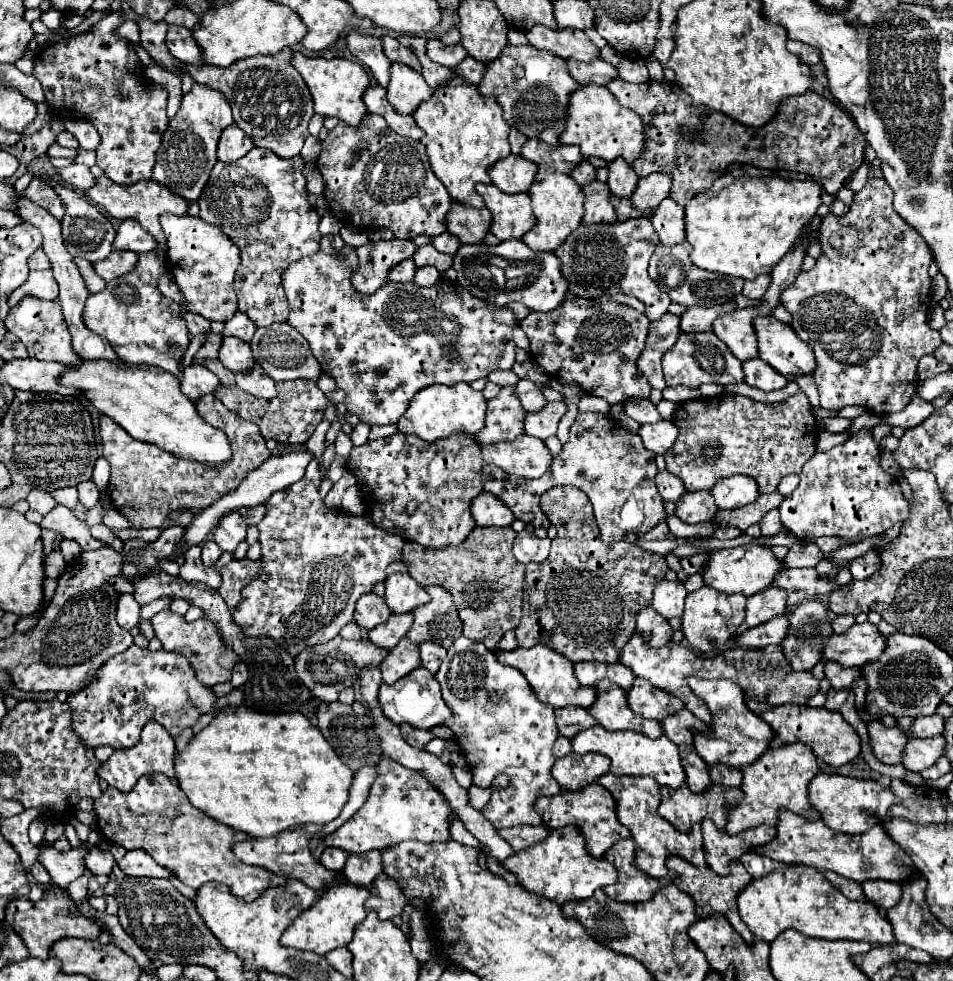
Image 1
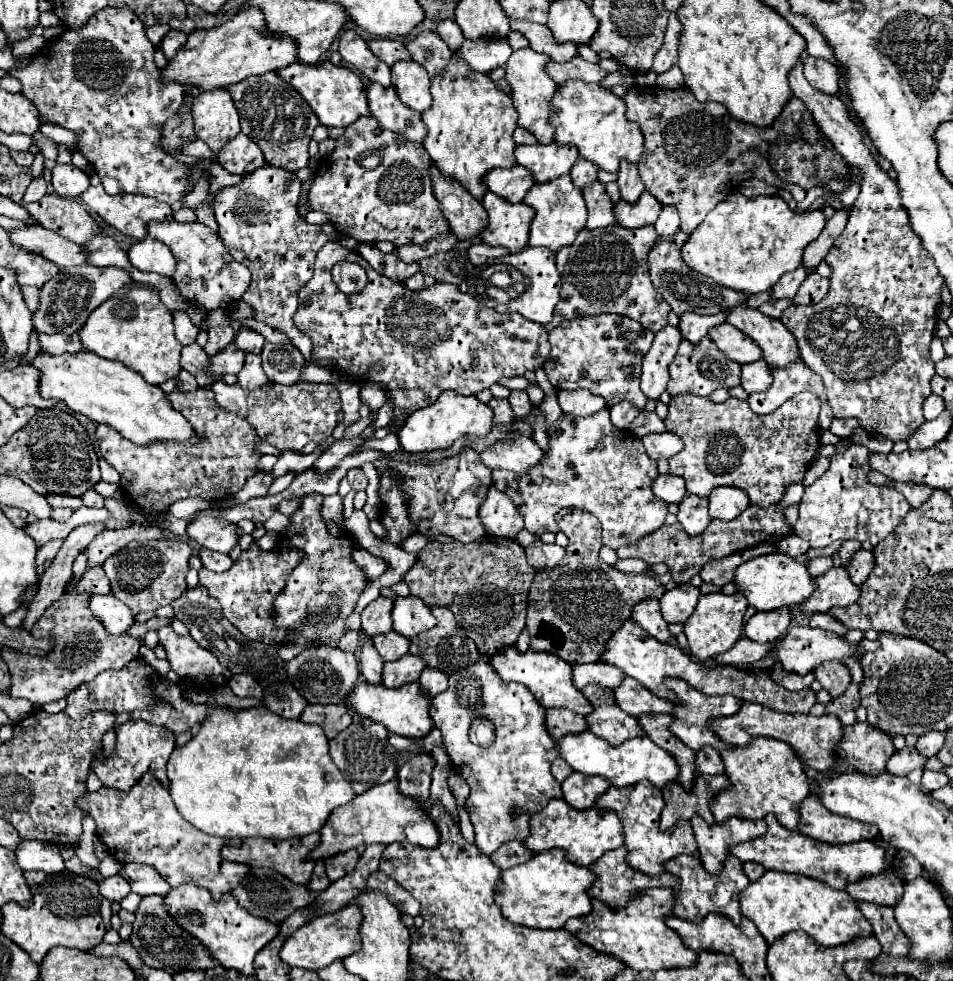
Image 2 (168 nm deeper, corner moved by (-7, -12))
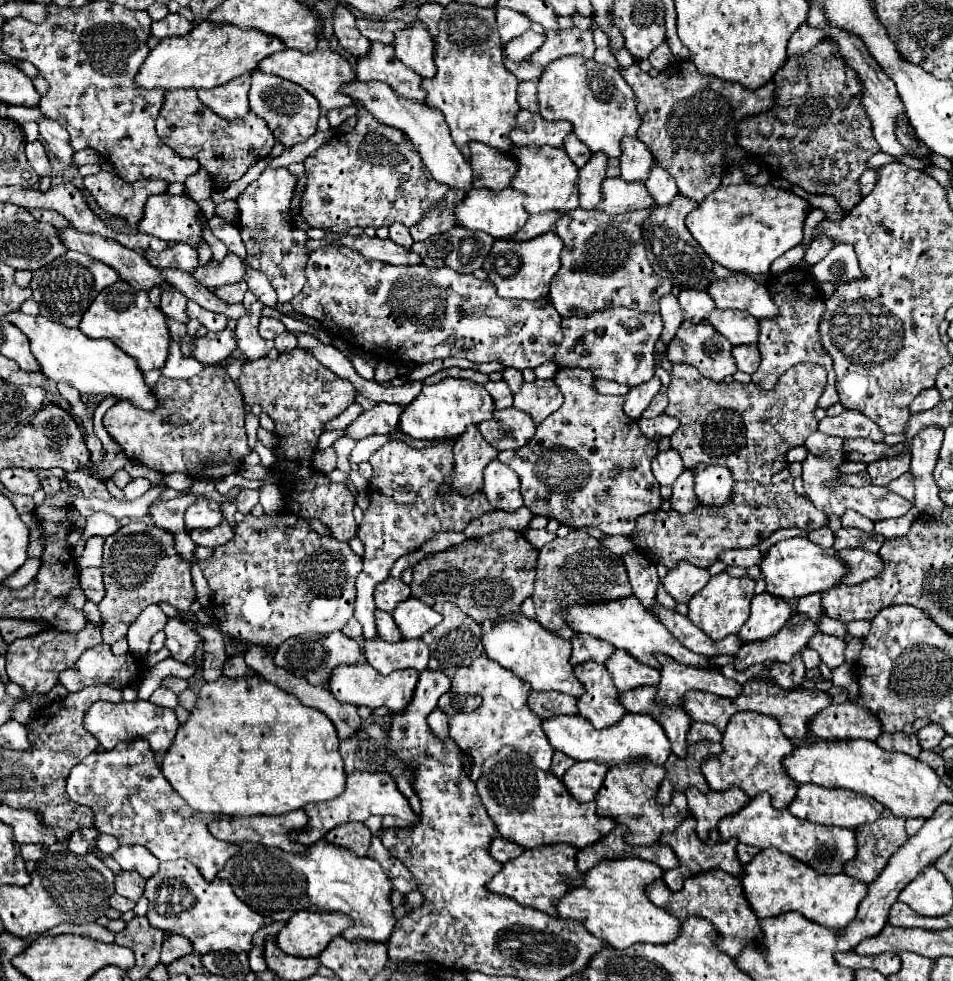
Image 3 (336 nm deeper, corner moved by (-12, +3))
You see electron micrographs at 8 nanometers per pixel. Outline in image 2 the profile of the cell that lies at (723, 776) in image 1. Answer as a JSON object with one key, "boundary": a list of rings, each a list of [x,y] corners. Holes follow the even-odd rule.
{"boundary":[[[702,748],[696,754],[696,764],[698,764],[700,774],[710,774],[710,776],[724,774],[724,762],[714,748]]]}

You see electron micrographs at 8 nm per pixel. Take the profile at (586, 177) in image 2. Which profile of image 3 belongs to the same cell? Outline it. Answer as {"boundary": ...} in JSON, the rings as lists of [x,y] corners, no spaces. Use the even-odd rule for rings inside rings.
{"boundary":[[[573,133],[569,135],[569,137],[565,137],[565,145],[563,145],[563,149],[567,151],[567,155],[571,157],[571,161],[581,169],[587,161],[589,161],[589,157],[591,157],[591,151],[587,149],[587,145],[585,143],[581,143]]]}

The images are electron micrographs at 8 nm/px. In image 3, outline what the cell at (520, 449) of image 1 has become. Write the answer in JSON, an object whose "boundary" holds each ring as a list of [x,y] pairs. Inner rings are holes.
{"boundary":[[[509,407],[495,411],[493,419],[479,425],[479,431],[491,447],[495,447],[497,451],[505,451],[527,445],[535,435],[535,423],[529,415],[521,413],[515,407]]]}

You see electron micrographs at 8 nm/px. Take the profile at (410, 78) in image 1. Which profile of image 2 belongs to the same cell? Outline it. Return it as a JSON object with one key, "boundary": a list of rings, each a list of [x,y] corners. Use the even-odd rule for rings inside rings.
{"boundary":[[[414,60],[396,62],[392,66],[392,84],[404,106],[416,112],[424,112],[430,108],[432,102],[430,78],[418,62]]]}

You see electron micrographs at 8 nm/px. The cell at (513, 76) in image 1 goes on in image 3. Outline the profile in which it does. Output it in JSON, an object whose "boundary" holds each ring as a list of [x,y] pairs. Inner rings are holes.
{"boundary":[[[525,31],[513,41],[509,41],[509,45],[505,45],[505,55],[511,61],[523,61],[531,53],[535,53],[543,45],[543,41],[545,41],[545,35],[539,35],[535,31]]]}

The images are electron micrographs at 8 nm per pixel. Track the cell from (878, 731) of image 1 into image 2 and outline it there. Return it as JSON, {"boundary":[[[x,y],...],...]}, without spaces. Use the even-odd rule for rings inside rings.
{"boundary":[[[856,722],[844,728],[844,738],[840,742],[838,756],[848,758],[858,772],[878,776],[886,770],[888,756],[892,756],[894,744],[886,732],[880,732],[868,722]]]}

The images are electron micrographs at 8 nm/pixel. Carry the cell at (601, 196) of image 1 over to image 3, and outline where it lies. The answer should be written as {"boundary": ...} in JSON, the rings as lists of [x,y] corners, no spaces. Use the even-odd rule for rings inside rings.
{"boundary":[[[593,153],[593,157],[579,169],[579,207],[597,209],[601,203],[601,181],[605,179],[607,157],[605,153]]]}

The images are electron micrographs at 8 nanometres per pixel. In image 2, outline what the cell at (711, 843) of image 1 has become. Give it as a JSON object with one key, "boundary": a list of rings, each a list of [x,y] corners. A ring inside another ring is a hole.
{"boundary":[[[694,816],[690,824],[696,834],[700,860],[706,872],[714,876],[722,872],[732,846],[750,842],[766,834],[766,824],[762,820],[752,822],[752,820],[732,818],[726,820],[724,824],[706,824],[700,816]]]}

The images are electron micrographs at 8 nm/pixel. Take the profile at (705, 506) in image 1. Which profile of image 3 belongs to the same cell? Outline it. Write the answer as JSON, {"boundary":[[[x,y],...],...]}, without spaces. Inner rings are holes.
{"boundary":[[[685,469],[677,481],[673,483],[673,493],[671,493],[671,509],[679,511],[679,513],[689,513],[697,507],[697,499],[695,499],[695,491],[693,491],[693,473],[689,469]]]}

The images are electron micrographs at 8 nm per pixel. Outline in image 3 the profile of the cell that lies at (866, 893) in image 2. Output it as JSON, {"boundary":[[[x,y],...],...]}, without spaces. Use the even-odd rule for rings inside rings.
{"boundary":[[[889,809],[869,825],[855,829],[857,855],[845,863],[843,873],[855,877],[861,883],[871,883],[885,869],[889,857],[909,839],[905,831],[905,819],[893,817]]]}

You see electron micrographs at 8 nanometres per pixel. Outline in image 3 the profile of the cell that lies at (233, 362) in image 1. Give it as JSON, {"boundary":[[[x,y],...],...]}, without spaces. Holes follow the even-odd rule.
{"boundary":[[[223,329],[217,333],[207,333],[203,337],[193,339],[191,357],[195,357],[203,365],[215,365],[229,357],[237,349],[237,341],[231,329]]]}

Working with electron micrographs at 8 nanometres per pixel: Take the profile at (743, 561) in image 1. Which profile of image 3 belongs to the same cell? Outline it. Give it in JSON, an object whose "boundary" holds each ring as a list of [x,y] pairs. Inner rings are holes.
{"boundary":[[[805,537],[785,539],[773,545],[771,551],[765,555],[765,559],[761,561],[761,569],[765,575],[767,591],[781,599],[799,599],[803,595],[823,593],[839,585],[847,573],[847,567],[835,549],[823,549],[821,545]]]}

